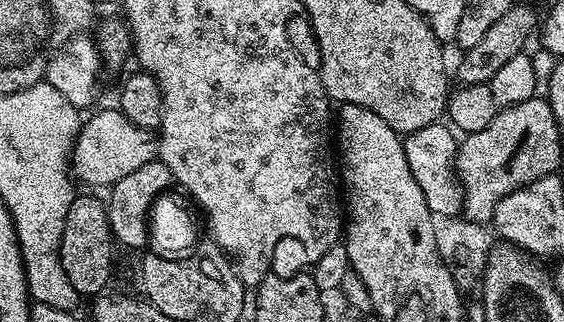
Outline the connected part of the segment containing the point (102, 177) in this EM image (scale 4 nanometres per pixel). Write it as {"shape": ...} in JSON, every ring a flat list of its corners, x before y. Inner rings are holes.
{"shape":[[111,108,111,110,102,110,99,114,94,114,90,119,81,123,78,138,74,142,74,153,72,155,72,174,79,183,83,182,83,187,94,188,90,186,103,186,109,188,114,186,128,172,136,172,136,168,142,167,143,164,155,161,156,158,156,138,153,133,136,124,132,124,122,115,121,110]]}

